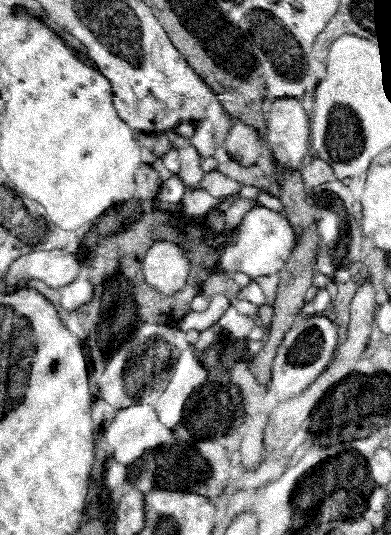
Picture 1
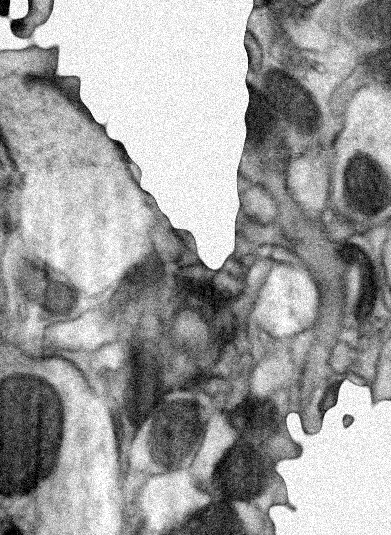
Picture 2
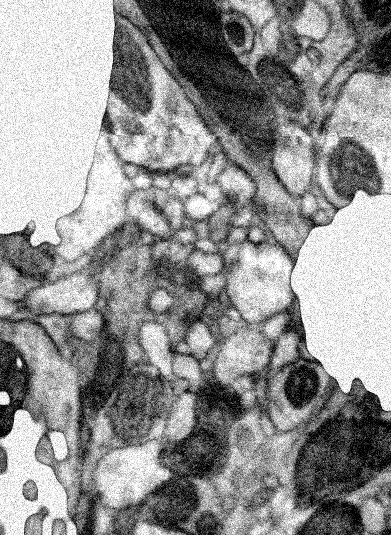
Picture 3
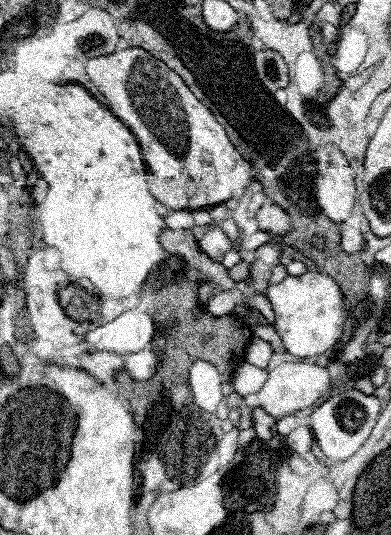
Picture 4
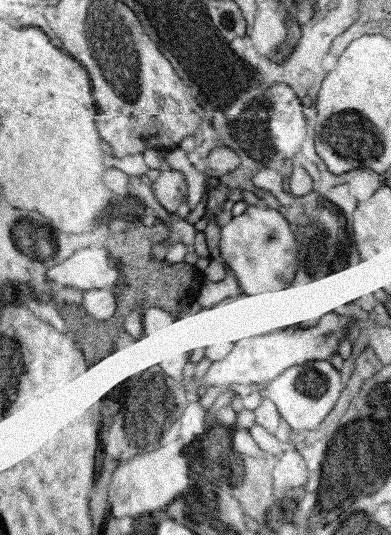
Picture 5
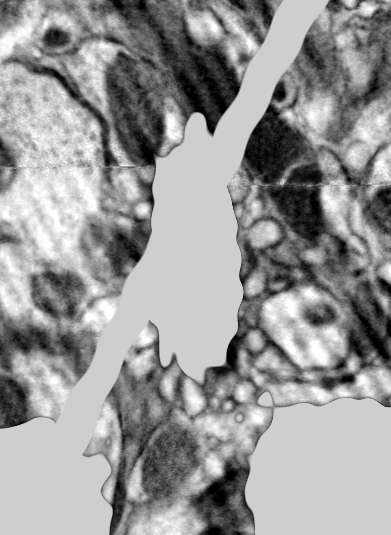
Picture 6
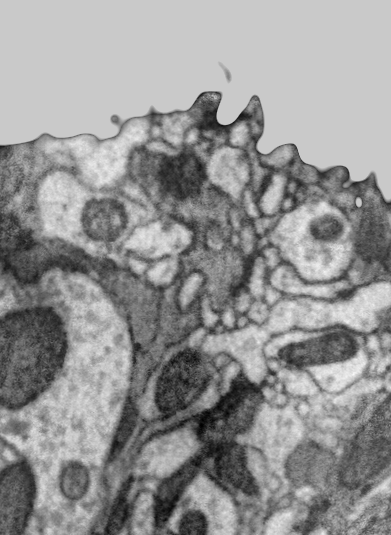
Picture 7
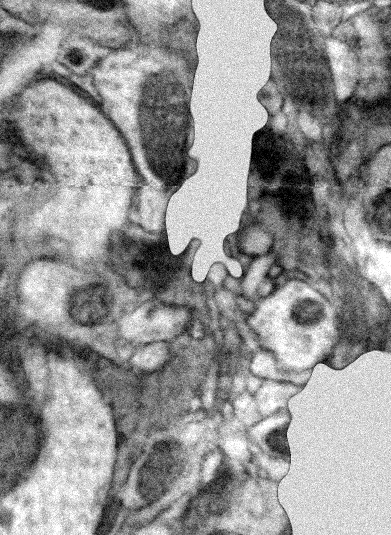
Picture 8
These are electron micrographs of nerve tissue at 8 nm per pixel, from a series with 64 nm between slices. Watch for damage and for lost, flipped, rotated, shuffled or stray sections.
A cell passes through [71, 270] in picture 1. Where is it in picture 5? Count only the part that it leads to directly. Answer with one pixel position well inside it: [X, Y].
[92, 270]

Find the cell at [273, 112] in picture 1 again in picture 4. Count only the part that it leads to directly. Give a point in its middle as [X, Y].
[335, 186]

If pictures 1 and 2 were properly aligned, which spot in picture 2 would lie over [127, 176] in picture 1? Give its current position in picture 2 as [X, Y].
[148, 241]

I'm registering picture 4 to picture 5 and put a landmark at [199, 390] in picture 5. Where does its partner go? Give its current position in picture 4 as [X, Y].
[234, 421]

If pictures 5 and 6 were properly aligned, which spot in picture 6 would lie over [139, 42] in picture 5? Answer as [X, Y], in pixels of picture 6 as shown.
[163, 104]

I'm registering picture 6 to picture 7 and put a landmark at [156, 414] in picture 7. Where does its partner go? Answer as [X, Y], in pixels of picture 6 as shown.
[142, 498]

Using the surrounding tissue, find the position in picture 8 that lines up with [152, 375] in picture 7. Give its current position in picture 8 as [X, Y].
[135, 463]

